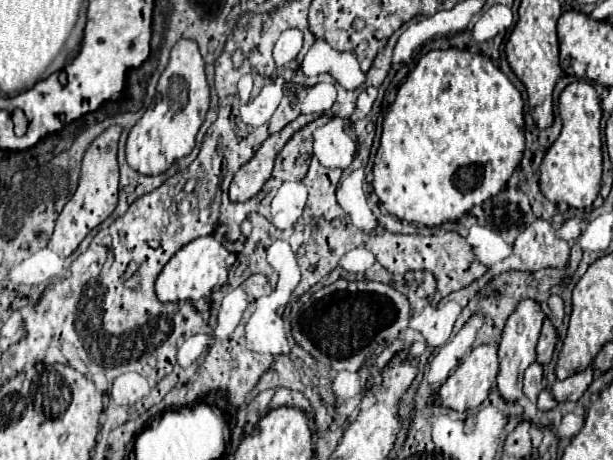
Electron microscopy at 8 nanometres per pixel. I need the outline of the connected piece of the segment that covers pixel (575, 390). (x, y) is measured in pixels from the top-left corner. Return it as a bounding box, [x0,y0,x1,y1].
[551,366,593,402]

